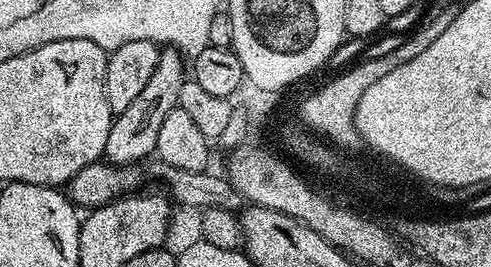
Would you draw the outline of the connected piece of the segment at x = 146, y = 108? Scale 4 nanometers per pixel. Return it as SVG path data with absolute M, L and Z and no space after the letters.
M172 47L162 48L159 63L155 63L155 71L151 79L147 79L143 91L139 91L139 96L133 100L131 107L127 107L127 111L114 116L113 126L107 135L104 160L111 165L136 166L141 163L137 161L144 157L152 158L157 151L162 124L167 120L167 115L171 115L171 111L177 108L179 87L183 87L186 79L187 65L182 54Z

